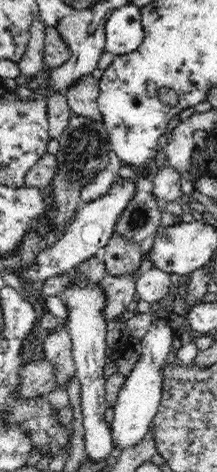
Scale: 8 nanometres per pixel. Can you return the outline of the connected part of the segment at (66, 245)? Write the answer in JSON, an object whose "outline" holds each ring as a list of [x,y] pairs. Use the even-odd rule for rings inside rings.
{"outline":[[[124,180],[122,184],[114,184],[110,194],[102,196],[89,203],[83,203],[78,212],[73,216],[69,222],[64,234],[54,242],[52,248],[42,250],[38,254],[36,264],[32,265],[24,274],[23,278],[31,280],[31,282],[38,282],[38,280],[46,280],[58,274],[64,274],[66,270],[80,265],[84,260],[90,259],[102,247],[108,245],[108,241],[113,237],[116,220],[120,216],[120,212],[128,206],[128,202],[132,200],[141,187],[140,183],[137,185],[132,182]]]}

